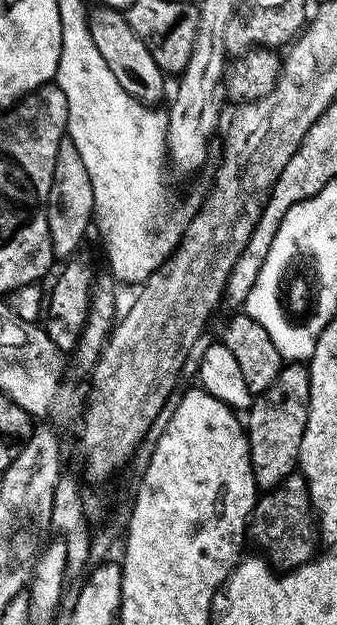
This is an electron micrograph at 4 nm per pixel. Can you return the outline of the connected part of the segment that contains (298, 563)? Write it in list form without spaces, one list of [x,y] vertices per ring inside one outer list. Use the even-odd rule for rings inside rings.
[[[302,474],[284,477],[280,485],[270,491],[262,491],[254,500],[248,524],[248,539],[258,546],[257,554],[278,573],[294,571],[315,558],[320,540],[312,501],[308,497],[308,481],[304,481]]]

